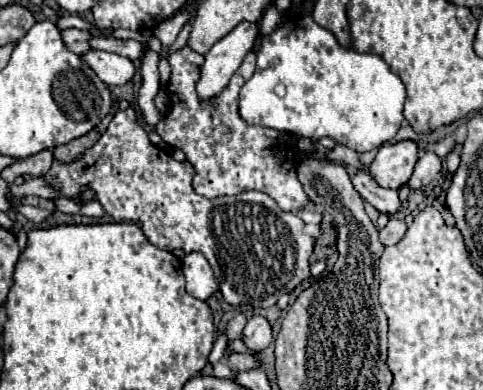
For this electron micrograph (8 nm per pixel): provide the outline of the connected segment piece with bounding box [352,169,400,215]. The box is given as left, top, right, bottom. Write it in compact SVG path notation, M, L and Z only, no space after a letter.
M358 171L354 177L352 177L352 183L354 183L354 189L362 195L364 201L368 201L372 207L376 207L380 213L396 213L398 207L400 207L400 199L398 199L398 191L394 189L384 189L380 187L370 175L368 171Z

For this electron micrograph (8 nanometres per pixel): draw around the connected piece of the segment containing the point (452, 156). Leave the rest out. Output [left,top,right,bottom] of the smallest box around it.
[446,143,462,173]

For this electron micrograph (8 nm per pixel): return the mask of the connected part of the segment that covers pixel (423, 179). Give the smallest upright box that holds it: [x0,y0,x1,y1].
[408,151,442,189]

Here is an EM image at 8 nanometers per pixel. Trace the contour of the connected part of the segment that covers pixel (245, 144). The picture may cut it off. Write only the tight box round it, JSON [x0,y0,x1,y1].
[156,45,310,211]

